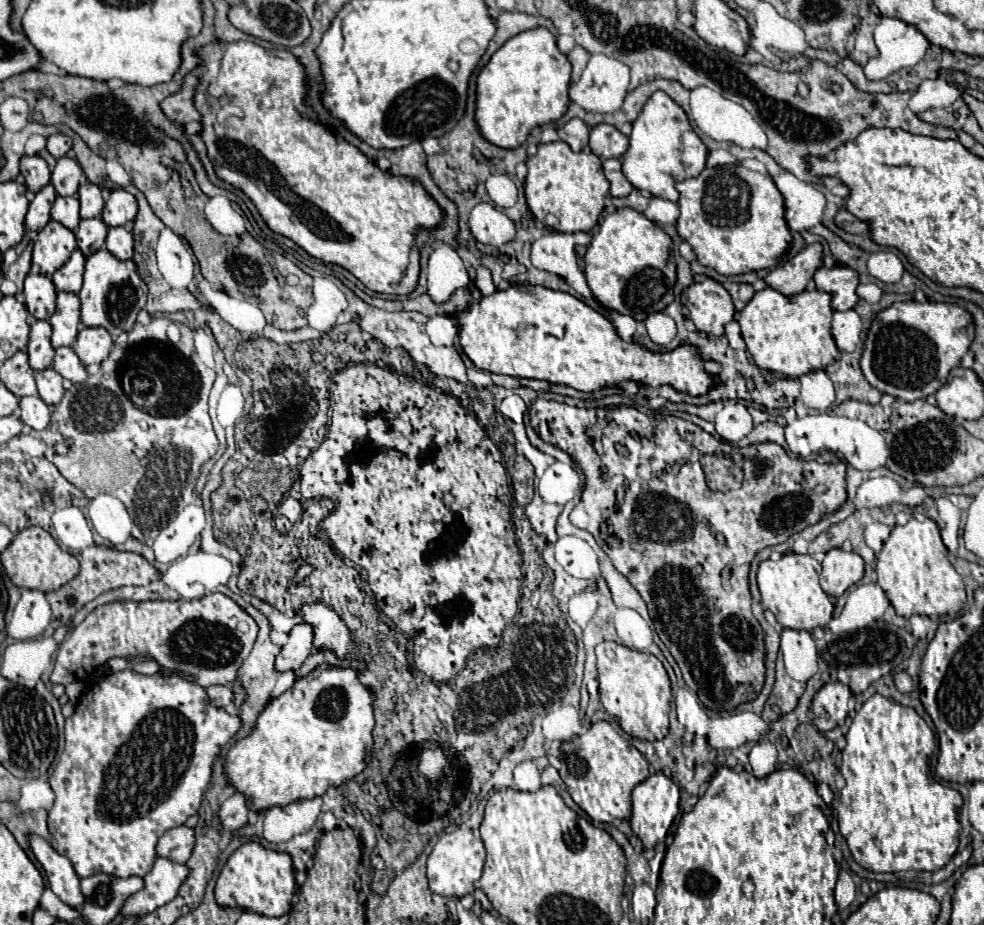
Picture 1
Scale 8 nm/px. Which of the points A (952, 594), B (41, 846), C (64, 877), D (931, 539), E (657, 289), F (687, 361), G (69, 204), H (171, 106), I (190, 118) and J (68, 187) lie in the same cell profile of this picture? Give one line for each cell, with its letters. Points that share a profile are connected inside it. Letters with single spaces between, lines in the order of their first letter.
A D
B C
E
F
G
H I
J

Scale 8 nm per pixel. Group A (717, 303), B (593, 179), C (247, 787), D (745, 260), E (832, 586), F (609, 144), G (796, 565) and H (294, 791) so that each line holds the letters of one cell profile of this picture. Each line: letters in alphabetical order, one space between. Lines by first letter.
A
B
C H
D
E
F
G

